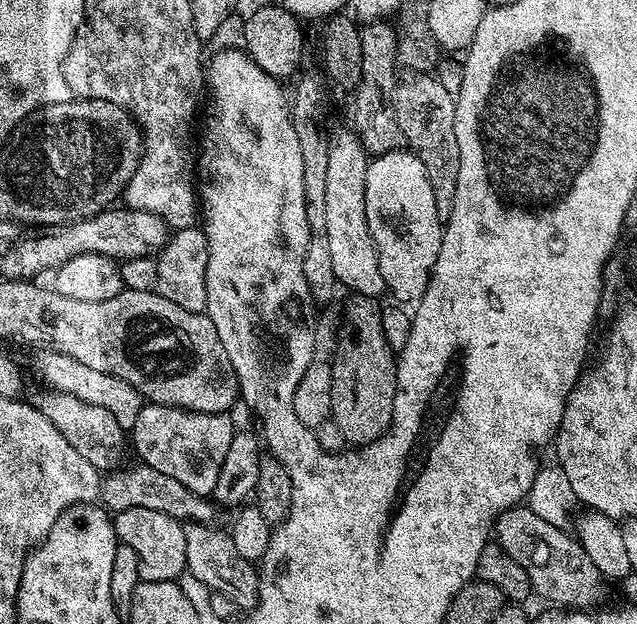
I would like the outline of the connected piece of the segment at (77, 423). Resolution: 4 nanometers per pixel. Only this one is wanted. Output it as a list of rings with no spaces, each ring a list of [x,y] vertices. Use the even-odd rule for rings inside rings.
[[[42,390],[33,397],[35,407],[45,414],[51,422],[60,428],[77,446],[77,450],[85,457],[90,464],[101,472],[107,472],[117,468],[121,463],[121,456],[125,448],[126,429],[120,426],[117,418],[101,405],[87,404],[81,398],[73,394],[65,394],[58,390]]]

